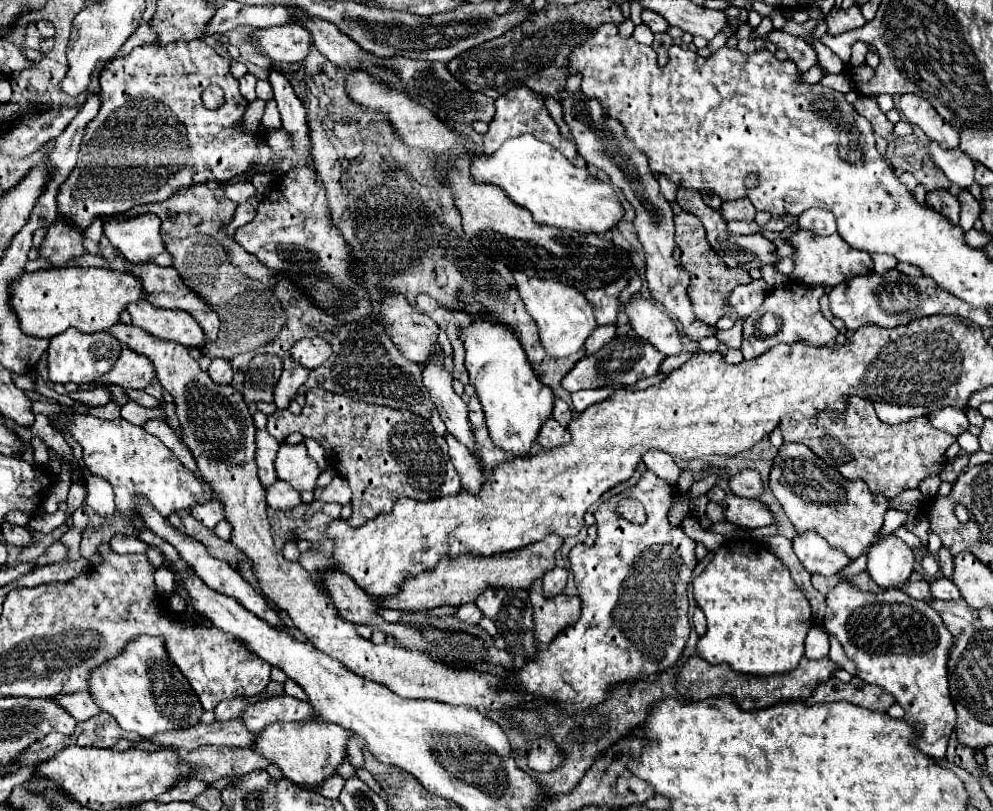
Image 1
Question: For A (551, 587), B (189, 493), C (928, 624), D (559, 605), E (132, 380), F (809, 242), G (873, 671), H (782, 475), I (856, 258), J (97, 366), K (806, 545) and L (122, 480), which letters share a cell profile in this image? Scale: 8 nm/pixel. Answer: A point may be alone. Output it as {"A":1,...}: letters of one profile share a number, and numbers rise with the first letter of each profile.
{"A":1,"B":2,"C":3,"D":4,"E":5,"F":6,"G":3,"H":7,"I":6,"J":8,"K":9,"L":2}

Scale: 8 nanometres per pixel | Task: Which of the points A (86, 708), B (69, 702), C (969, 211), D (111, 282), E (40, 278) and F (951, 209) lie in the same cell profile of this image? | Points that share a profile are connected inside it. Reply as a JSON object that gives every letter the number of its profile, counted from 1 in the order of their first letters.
{"A":1,"B":1,"C":2,"D":3,"E":3,"F":4}

